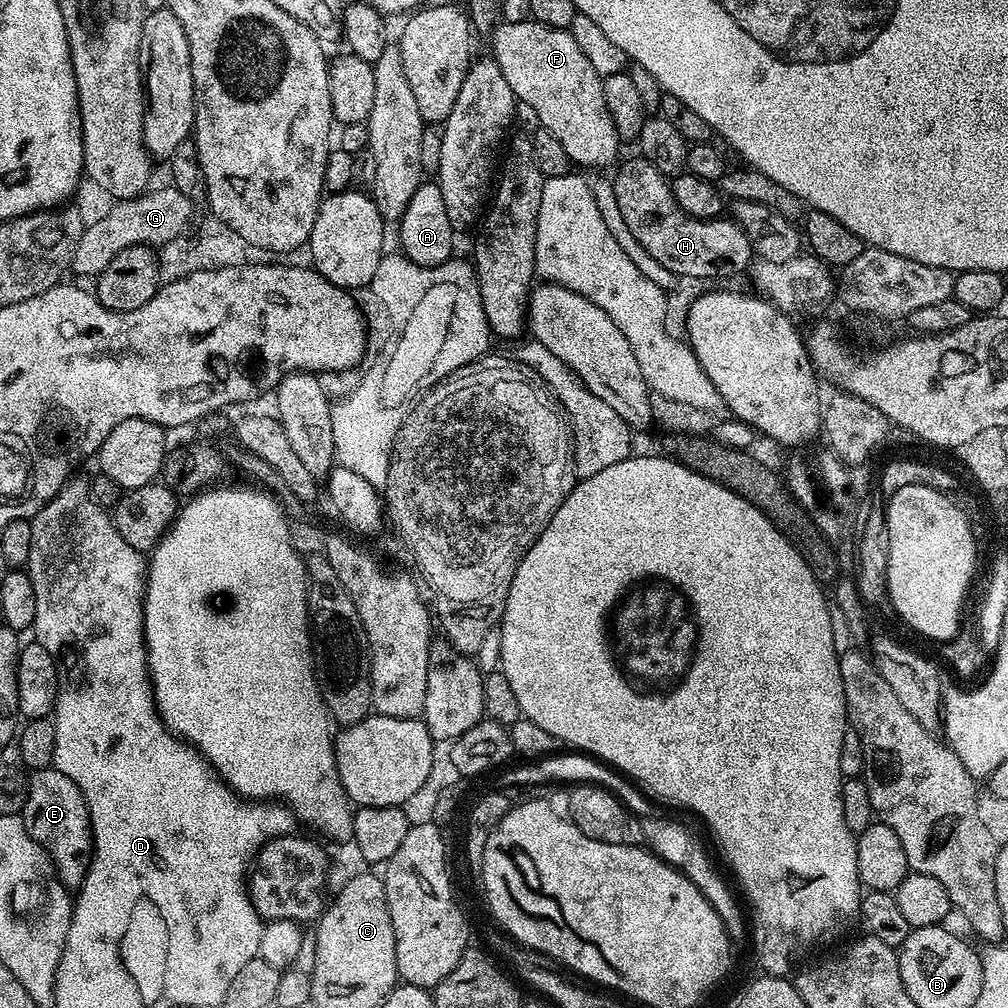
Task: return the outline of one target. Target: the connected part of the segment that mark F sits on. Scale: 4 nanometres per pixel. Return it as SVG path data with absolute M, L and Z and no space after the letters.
M531 18L515 21L516 32L496 32L492 36L491 59L496 61L502 78L514 90L517 101L540 119L539 127L554 134L573 165L604 168L617 163L622 141L606 110L604 81L582 54L575 35L566 28L551 28Z

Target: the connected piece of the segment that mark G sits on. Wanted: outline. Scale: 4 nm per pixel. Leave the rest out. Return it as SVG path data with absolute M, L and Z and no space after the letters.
M175 186L145 190L138 196L113 203L113 208L101 220L96 220L85 227L82 238L78 238L78 246L72 255L73 273L95 278L106 265L118 254L118 250L126 250L126 246L163 246L178 241L185 235L188 223L192 220L193 197Z

